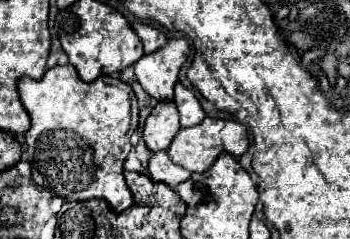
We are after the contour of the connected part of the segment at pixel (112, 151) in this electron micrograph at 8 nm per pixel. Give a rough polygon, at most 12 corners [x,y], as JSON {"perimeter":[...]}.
{"perimeter":[[71,64],[21,78],[25,158],[53,196],[131,190],[131,86]]}

